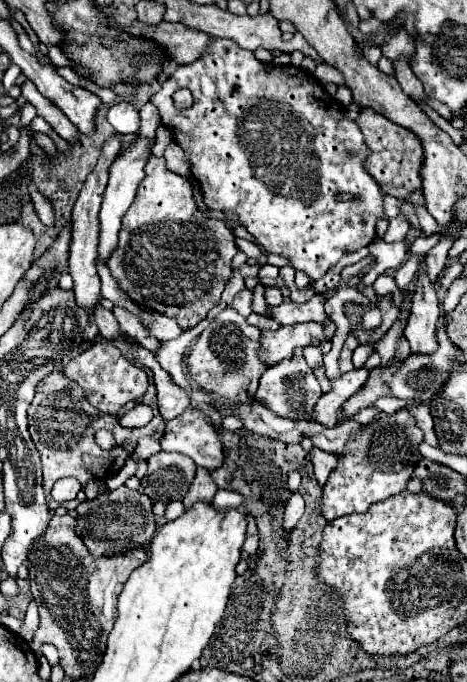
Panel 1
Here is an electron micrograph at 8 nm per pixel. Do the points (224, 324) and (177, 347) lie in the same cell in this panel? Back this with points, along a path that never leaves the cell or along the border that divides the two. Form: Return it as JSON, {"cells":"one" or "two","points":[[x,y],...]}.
{"cells":"two","points":[[191,347],[196,338],[228,306]]}

